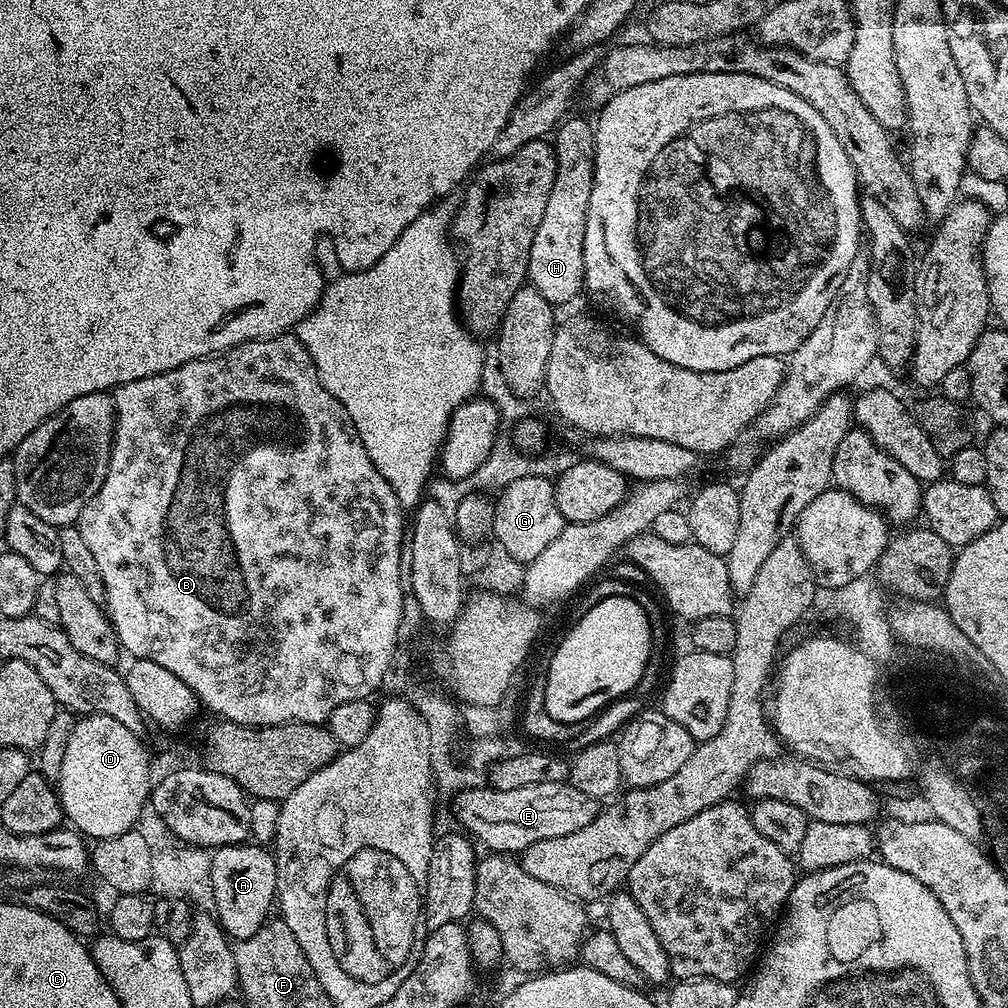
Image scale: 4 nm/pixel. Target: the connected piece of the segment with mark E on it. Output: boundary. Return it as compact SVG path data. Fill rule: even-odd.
M534 782L534 786L519 790L483 787L471 786L457 792L454 813L459 827L473 841L481 840L492 854L519 854L534 842L542 842L542 838L574 834L574 830L590 826L602 807L599 799L582 793L569 782Z

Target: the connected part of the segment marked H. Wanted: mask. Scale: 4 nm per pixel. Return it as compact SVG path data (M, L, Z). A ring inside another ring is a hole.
M575 114L569 115L567 118L560 121L554 129L554 137L551 141L552 149L556 155L556 173L554 174L554 186L550 190L550 199L546 202L546 211L542 213L542 222L538 225L538 234L534 234L534 246L530 246L530 262L528 263L528 280L531 287L538 290L538 294L542 294L542 298L546 298L546 302L553 306L560 304L568 304L575 298L579 292L585 291L584 286L584 239L586 238L586 210L590 210L590 190L594 186L594 162L596 161L596 133L593 125L588 124L580 116Z

